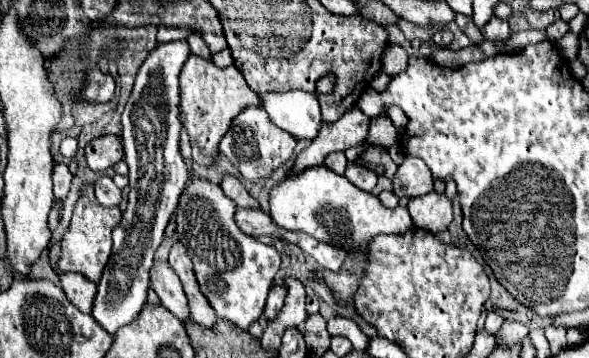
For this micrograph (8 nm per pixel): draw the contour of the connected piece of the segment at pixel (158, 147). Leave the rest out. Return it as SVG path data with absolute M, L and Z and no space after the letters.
M186 41L156 45L138 69L132 95L122 113L122 145L126 153L124 161L130 169L130 195L128 207L112 231L112 255L98 283L92 309L92 317L112 335L120 327L132 323L146 303L146 291L150 283L148 271L154 265L154 253L164 239L166 223L170 221L178 205L178 197L188 181L188 167L178 147L182 129L178 119L178 75L188 55L190 47Z

